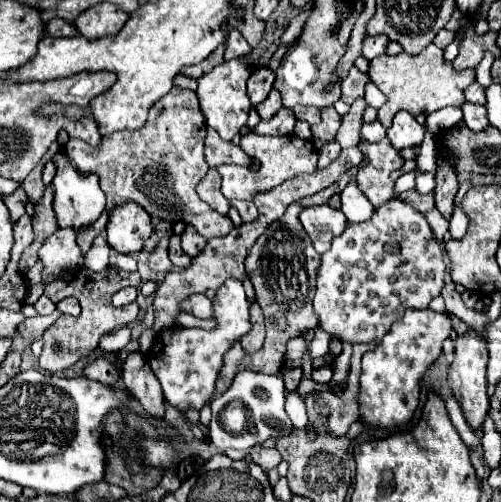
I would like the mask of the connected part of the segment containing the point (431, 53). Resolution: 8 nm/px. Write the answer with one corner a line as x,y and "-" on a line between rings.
429,44
423,52
411,56
411,54
397,54
397,56
379,56
375,62
369,64
369,78
375,82
375,86
387,96
387,102
379,108
377,120
389,128
393,116
399,110
409,110
413,116
419,112
431,114
445,106
461,106
465,102
463,90
475,80
475,70
455,70
451,62
445,60
443,50
435,44

